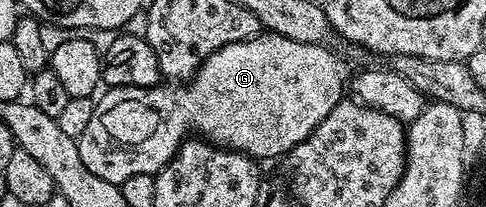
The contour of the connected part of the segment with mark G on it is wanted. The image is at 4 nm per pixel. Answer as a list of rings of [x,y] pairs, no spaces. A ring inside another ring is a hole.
[[[272,32],[262,33],[255,38],[248,38],[242,42],[232,42],[223,48],[219,48],[211,56],[207,56],[204,62],[197,68],[197,73],[188,79],[184,84],[165,84],[169,86],[161,86],[162,84],[154,84],[152,86],[111,86],[96,99],[93,115],[91,116],[91,124],[87,124],[87,132],[83,132],[83,136],[77,139],[77,147],[81,153],[83,164],[95,176],[99,176],[108,182],[120,184],[123,180],[127,180],[127,176],[139,176],[140,174],[156,175],[170,160],[177,157],[177,151],[180,150],[182,142],[186,141],[188,130],[198,130],[200,137],[204,141],[222,148],[231,150],[240,150],[241,153],[249,155],[254,160],[262,160],[261,158],[277,158],[289,153],[291,148],[295,148],[295,144],[299,144],[304,140],[315,127],[322,122],[327,116],[327,112],[331,112],[331,108],[335,108],[335,104],[339,104],[346,97],[347,83],[351,78],[351,70],[345,67],[345,62],[337,54],[332,54],[328,50],[328,45],[322,44],[303,44],[296,42],[290,38],[284,38]]]

